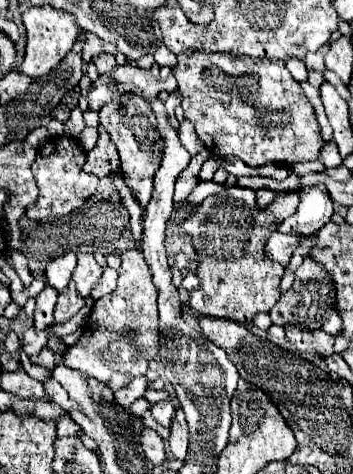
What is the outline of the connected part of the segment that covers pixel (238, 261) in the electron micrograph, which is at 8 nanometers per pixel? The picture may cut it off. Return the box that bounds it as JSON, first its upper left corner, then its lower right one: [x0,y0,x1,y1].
[184,190,299,324]

